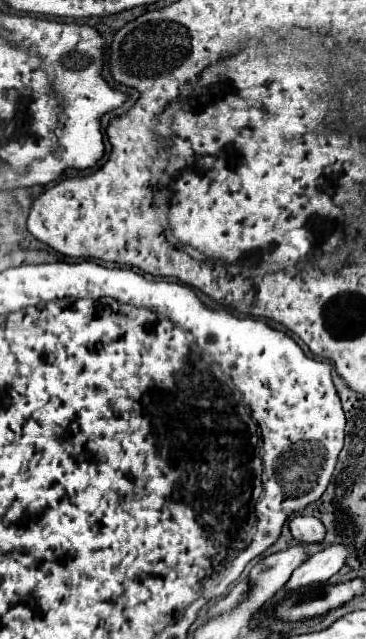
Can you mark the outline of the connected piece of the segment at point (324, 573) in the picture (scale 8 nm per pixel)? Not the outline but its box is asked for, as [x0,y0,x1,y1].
[284,545,348,591]

